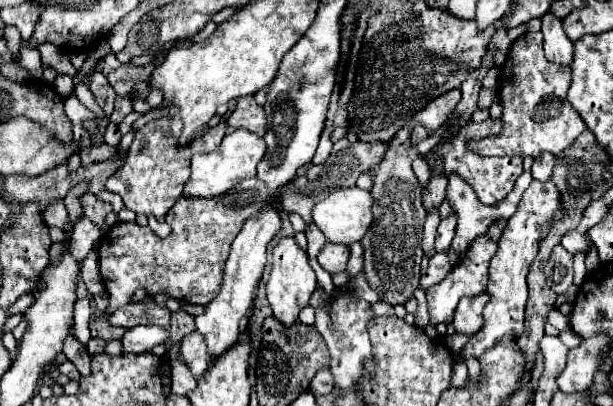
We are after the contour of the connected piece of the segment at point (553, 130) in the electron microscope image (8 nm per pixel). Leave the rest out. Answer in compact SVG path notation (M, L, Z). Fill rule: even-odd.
M525 32L517 38L507 60L499 72L499 102L503 106L503 128L495 136L487 136L469 146L481 156L537 156L541 152L551 152L559 156L575 138L585 130L585 122L567 100L567 90L571 84L571 68L553 64L543 54L541 32Z

